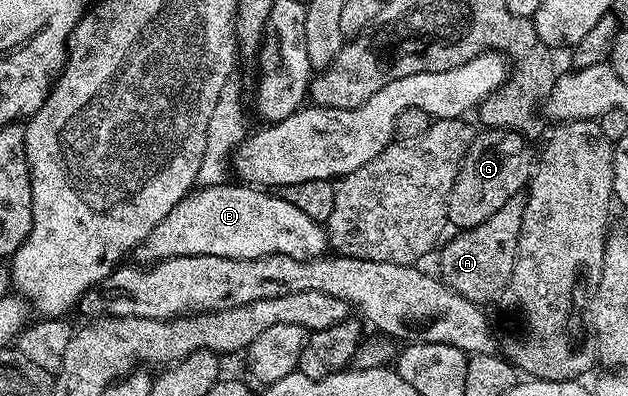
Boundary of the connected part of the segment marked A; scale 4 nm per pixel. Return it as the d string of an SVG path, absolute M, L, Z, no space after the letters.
M525 197L508 200L504 208L492 212L488 220L470 230L455 233L455 238L442 250L441 281L460 296L479 304L493 303L504 292L508 280L512 280L512 268L518 255L518 237Z

